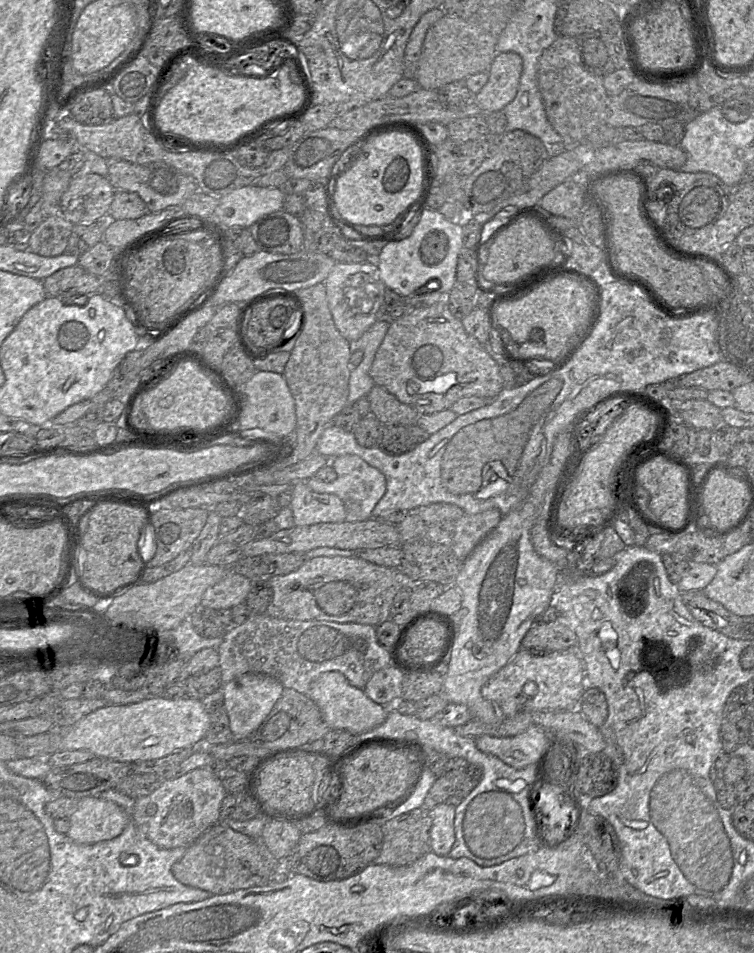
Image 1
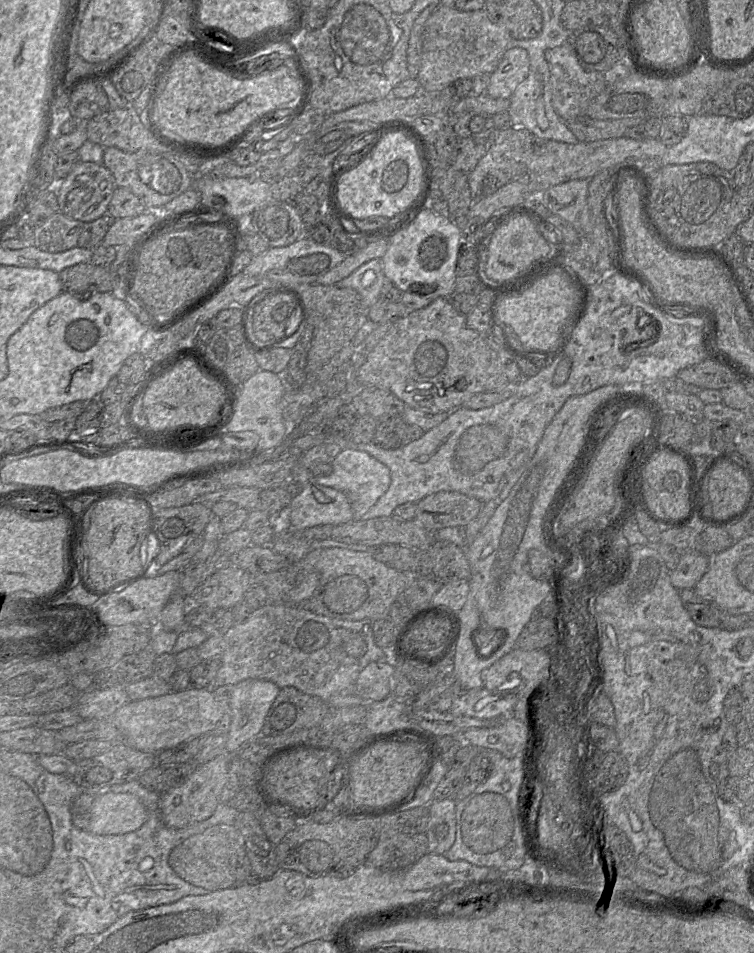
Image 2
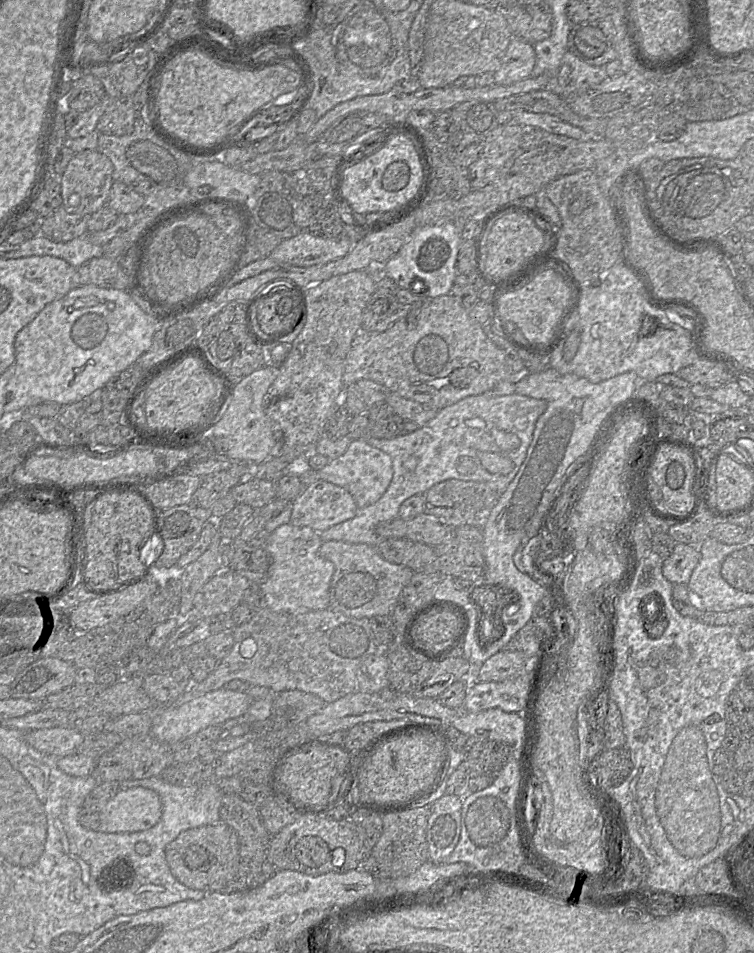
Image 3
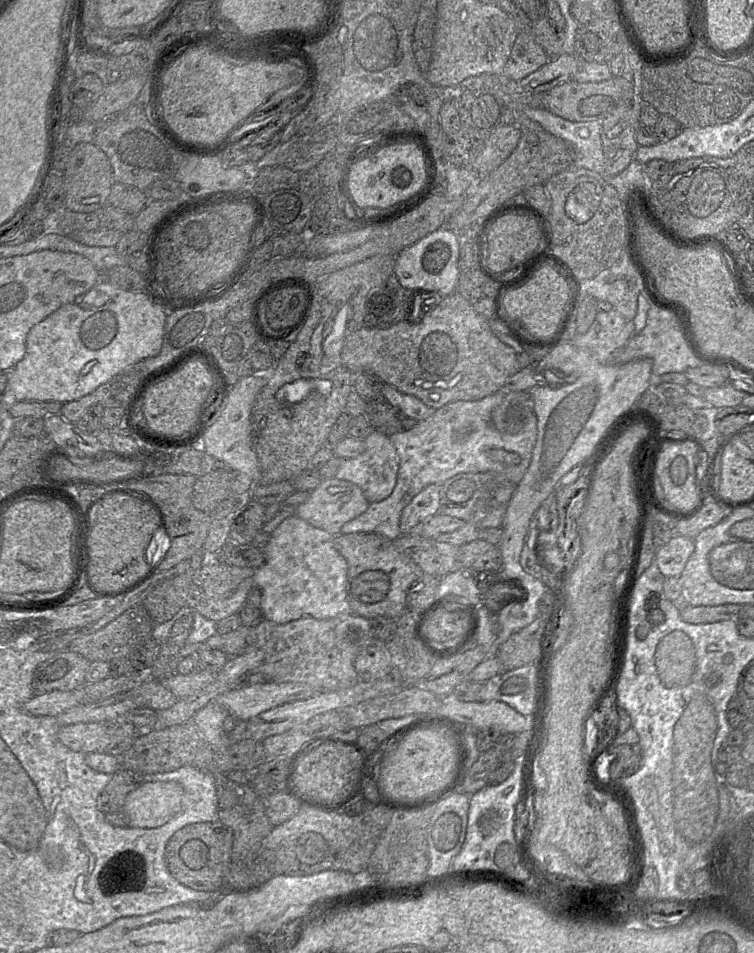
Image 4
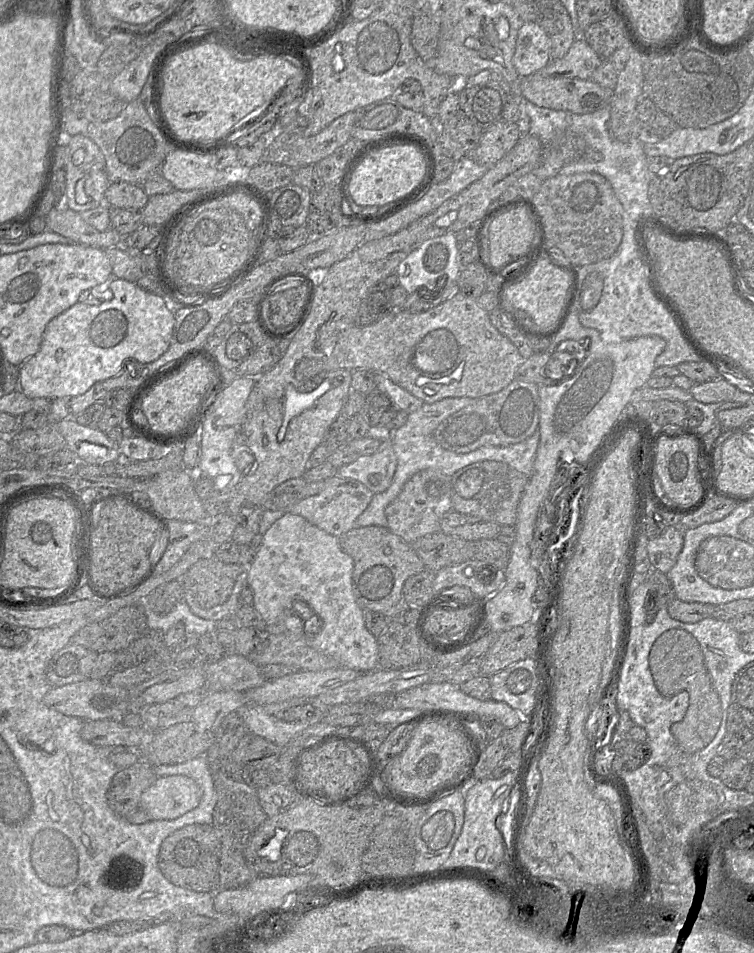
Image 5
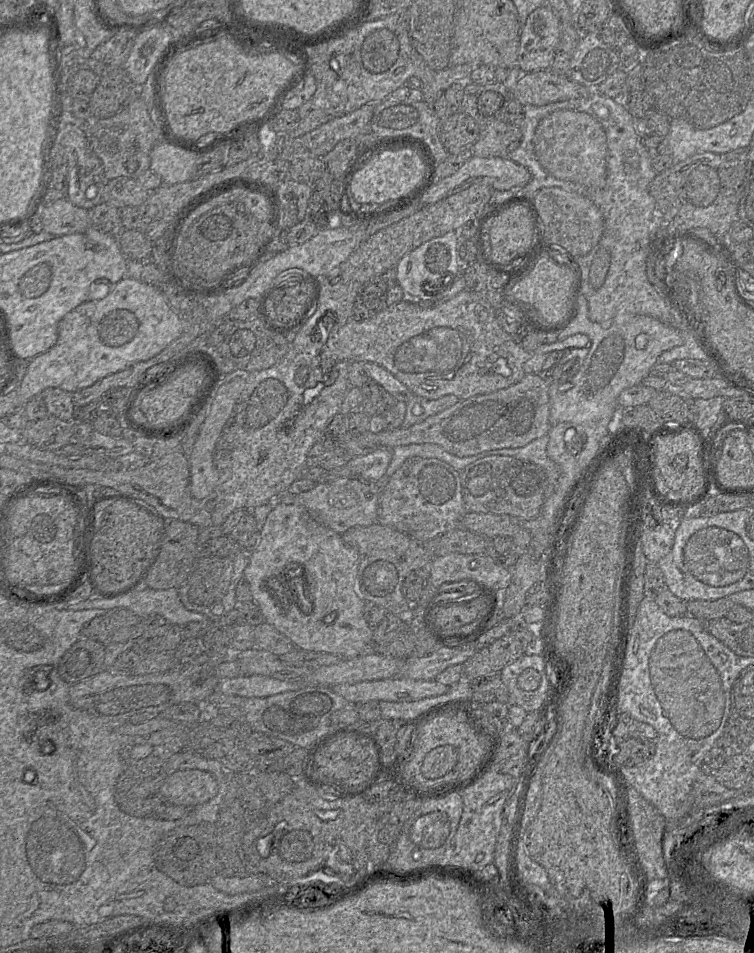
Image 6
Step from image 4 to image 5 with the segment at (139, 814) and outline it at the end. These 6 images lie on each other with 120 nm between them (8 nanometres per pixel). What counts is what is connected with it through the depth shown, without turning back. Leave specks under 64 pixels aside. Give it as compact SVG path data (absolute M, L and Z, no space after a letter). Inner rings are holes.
M183 775L162 776L143 792L140 810L144 811L150 820L173 820L196 808L201 798L202 791L192 778Z

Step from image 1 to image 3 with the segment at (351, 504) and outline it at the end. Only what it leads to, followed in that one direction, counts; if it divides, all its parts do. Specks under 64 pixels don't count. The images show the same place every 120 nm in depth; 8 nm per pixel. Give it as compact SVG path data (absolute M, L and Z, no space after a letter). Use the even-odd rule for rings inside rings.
M365 439L351 440L345 453L330 460L318 473L320 480L347 490L359 509L376 503L384 495L393 478L390 456L370 446Z

